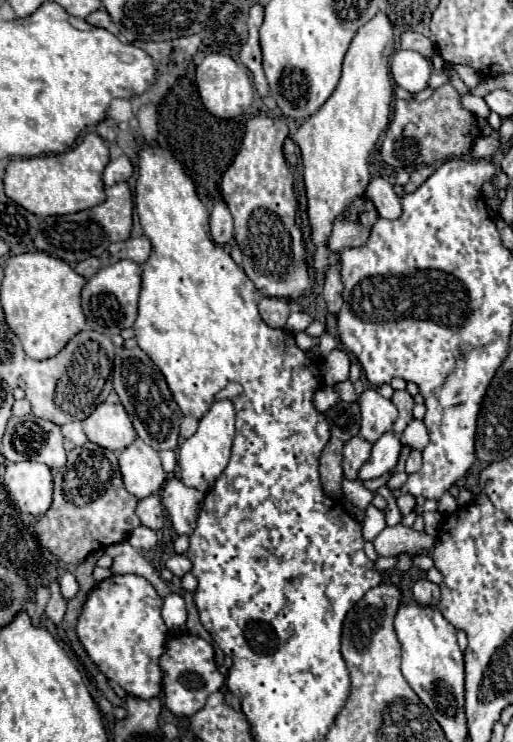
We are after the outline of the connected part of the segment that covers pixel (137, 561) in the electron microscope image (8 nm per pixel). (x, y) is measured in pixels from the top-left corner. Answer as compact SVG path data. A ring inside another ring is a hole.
M127 541L121 543L113 543L111 547L105 547L105 553L113 559L111 571L115 575L127 575L127 573L135 573L145 577L157 591L159 597L167 597L171 591L167 587L167 583L159 577L159 573L153 569L153 565L139 553L135 551Z

